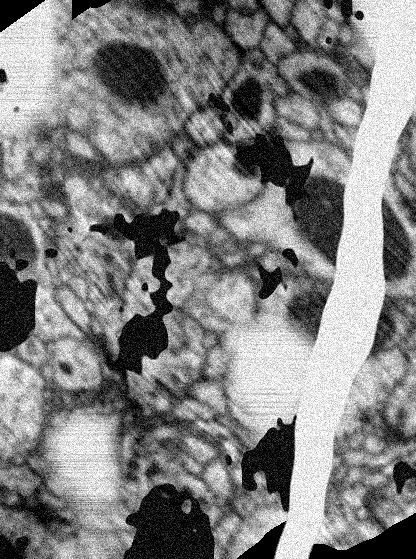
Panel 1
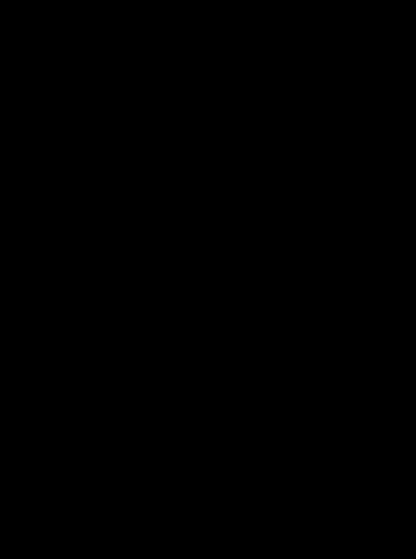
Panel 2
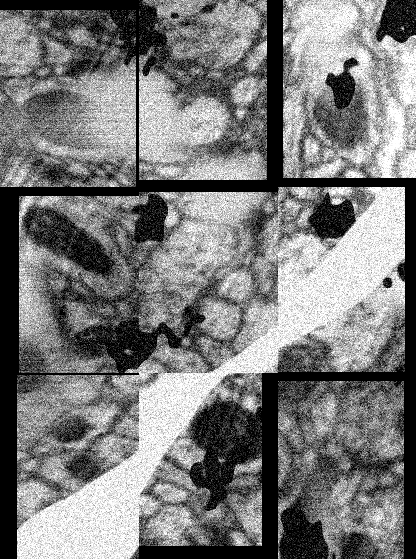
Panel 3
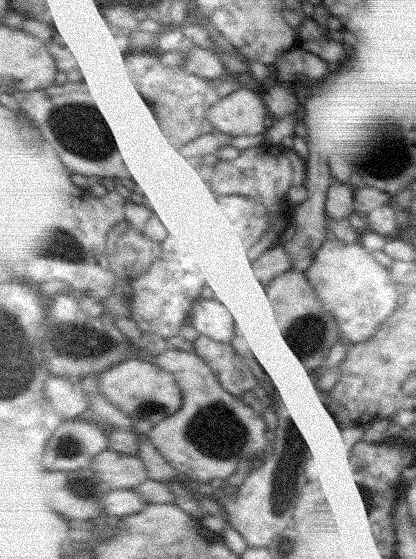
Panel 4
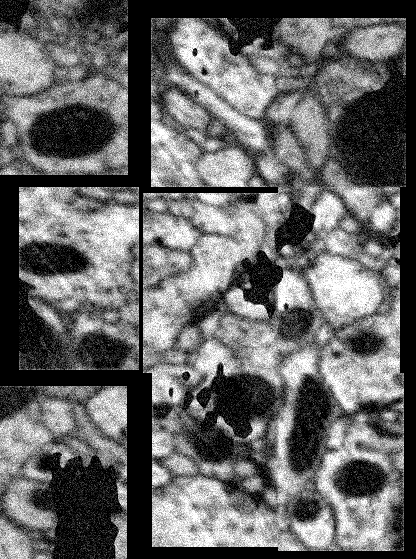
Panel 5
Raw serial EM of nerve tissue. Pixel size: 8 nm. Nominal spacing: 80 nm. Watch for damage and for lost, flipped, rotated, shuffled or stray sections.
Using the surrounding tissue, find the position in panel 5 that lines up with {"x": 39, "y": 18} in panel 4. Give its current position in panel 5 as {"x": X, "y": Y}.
{"x": 39, "y": 21}

